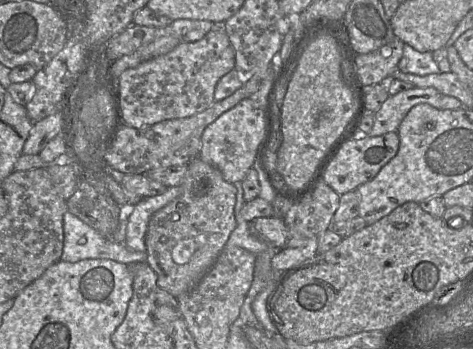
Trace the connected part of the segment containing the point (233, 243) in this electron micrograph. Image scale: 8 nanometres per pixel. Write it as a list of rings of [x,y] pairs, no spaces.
[[[242,181],[235,182],[234,185],[237,190],[236,204],[234,208],[237,225],[227,240],[225,247],[239,247],[257,256],[267,250],[268,246],[250,234],[248,222],[244,220],[241,215],[241,209],[246,203],[244,199]]]

